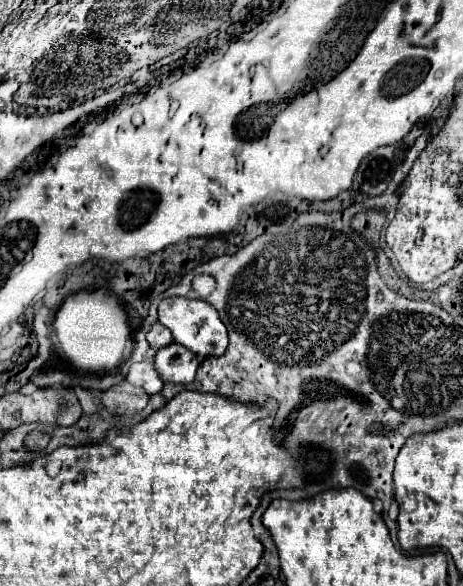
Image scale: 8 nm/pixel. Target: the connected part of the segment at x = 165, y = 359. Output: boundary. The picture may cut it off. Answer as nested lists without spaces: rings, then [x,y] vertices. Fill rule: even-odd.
[[[171,342],[169,346],[157,350],[155,366],[165,382],[189,384],[195,378],[195,372],[199,368],[199,360],[185,346]]]

